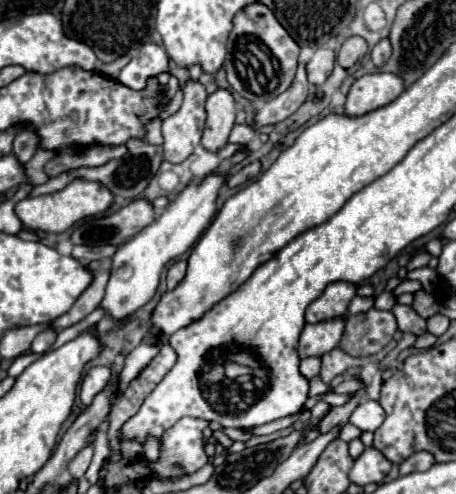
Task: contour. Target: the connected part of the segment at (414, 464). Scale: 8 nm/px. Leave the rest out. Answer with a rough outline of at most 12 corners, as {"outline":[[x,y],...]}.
{"outline":[[416,452],[400,464],[400,476],[428,470],[434,456]]}

